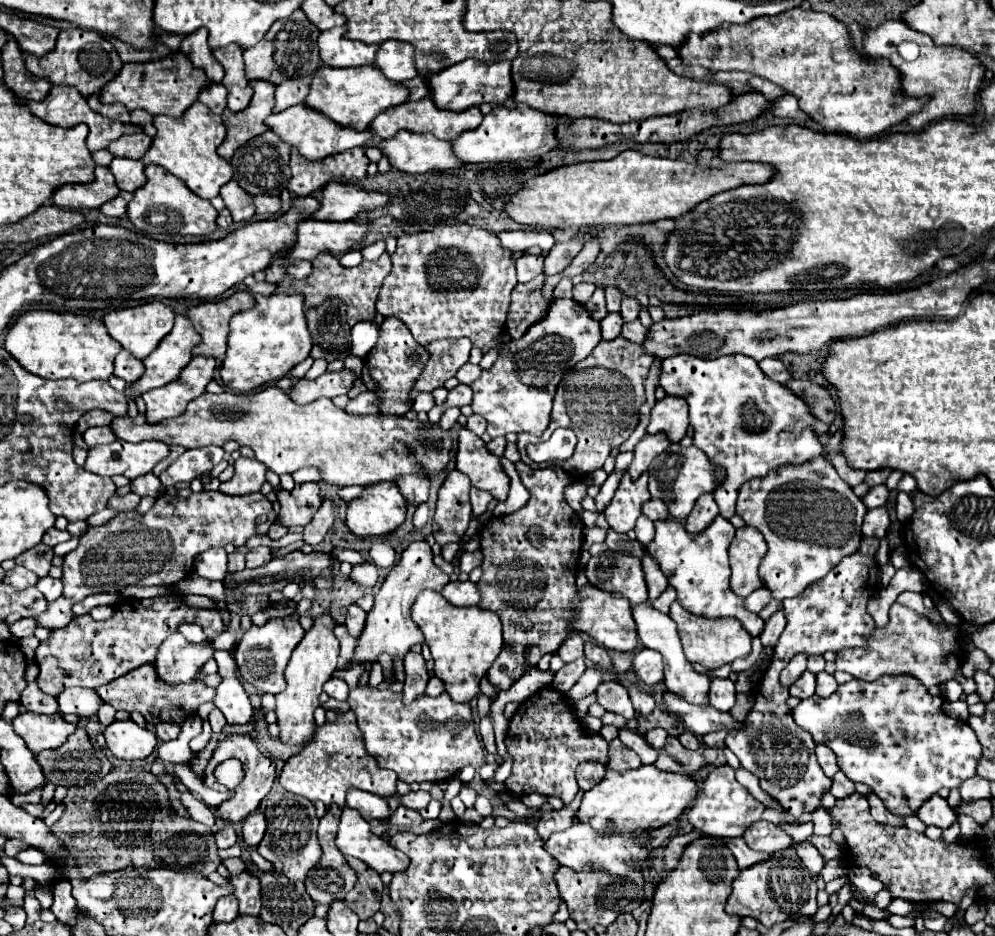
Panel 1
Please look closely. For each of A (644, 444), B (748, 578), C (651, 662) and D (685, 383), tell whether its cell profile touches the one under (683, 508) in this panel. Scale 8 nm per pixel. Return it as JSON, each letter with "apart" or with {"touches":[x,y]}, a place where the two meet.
{"A":{"touches":[658,456]},"B":"apart","C":"apart","D":{"touches":[715,464]}}

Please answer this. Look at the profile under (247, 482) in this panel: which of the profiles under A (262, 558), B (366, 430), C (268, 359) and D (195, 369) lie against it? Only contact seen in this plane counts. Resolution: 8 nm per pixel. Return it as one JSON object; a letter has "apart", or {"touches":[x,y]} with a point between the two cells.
{"A":"apart","B":{"touches":[262,462]},"C":"apart","D":"apart"}

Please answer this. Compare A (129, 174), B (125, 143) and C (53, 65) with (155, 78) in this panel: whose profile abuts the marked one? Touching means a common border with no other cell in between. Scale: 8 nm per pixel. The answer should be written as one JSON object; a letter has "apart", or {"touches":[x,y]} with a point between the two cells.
{"A":"apart","B":"apart","C":{"touches":[112,78]}}

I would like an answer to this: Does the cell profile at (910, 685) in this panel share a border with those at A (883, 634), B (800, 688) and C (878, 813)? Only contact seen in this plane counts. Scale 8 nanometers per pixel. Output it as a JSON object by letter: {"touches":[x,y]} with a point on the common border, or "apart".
{"A":{"touches":[894,674]},"B":{"touches":[808,697]},"C":{"touches":[886,806]}}

